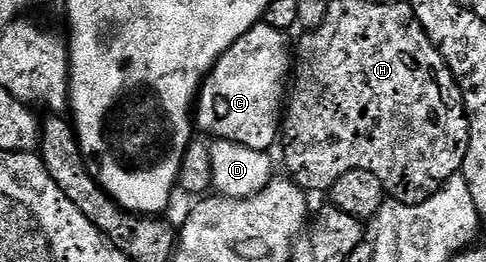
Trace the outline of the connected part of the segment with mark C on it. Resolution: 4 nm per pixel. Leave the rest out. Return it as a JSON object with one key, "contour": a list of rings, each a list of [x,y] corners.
{"contour":[[[266,24],[253,27],[245,36],[235,40],[207,74],[199,88],[199,97],[193,107],[193,122],[210,137],[224,142],[236,142],[254,150],[272,149],[281,134],[281,115],[285,110],[285,91],[289,86],[289,75],[293,70],[293,50],[287,47],[288,35],[284,31]]]}

